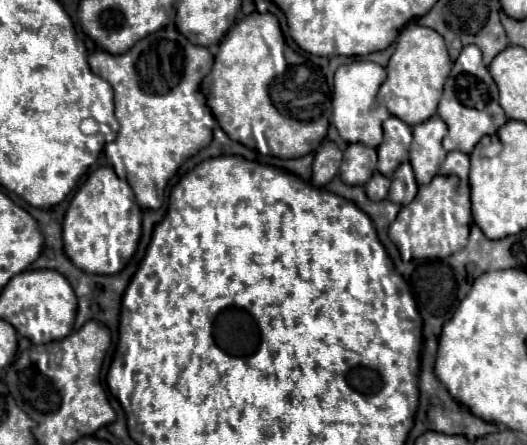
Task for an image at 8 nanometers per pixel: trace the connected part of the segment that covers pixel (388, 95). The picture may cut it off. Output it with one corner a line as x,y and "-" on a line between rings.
410,23
402,29
396,41
396,51
386,67
388,77
378,91
378,103
384,105
392,115
408,125
418,125
436,113
438,101
442,97
442,87
452,69
452,61
444,39
430,27

